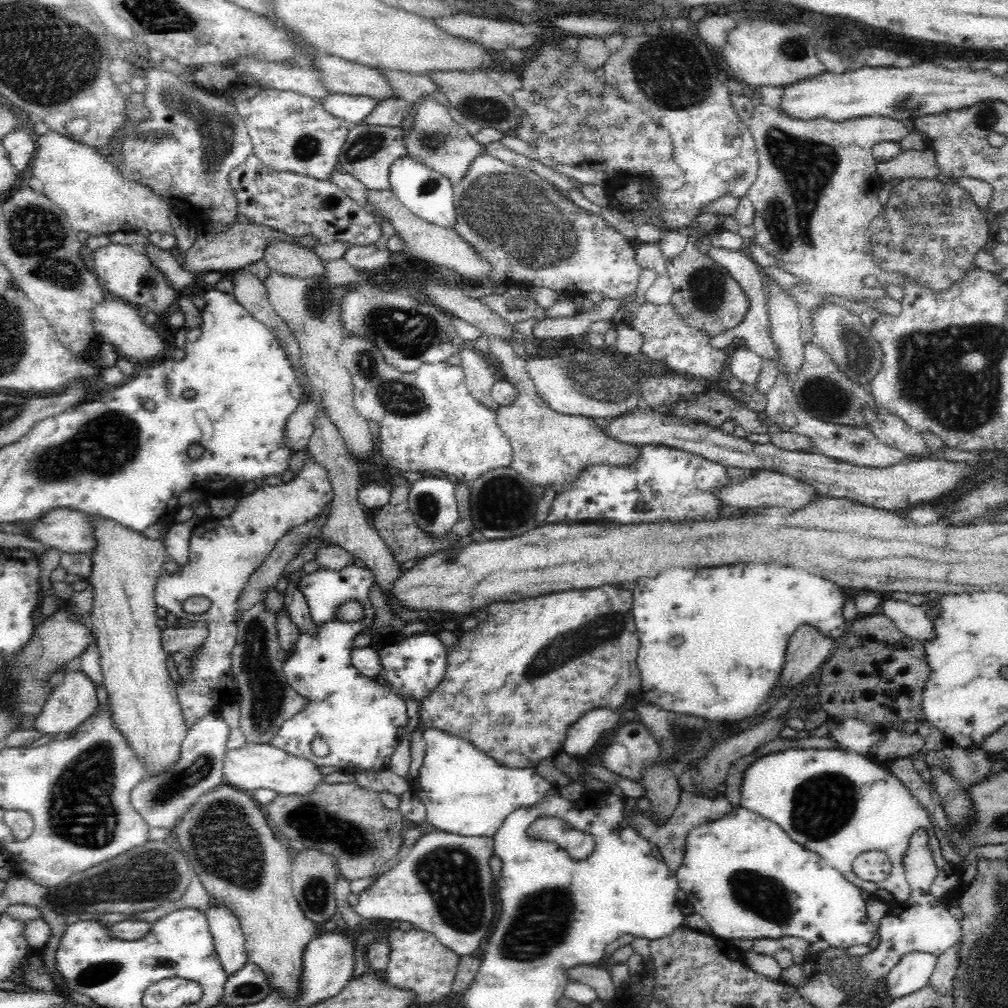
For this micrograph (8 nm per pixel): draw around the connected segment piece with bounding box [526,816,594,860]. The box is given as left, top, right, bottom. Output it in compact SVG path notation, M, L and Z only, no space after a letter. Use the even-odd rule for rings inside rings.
M540 816L526 829L526 835L536 840L551 841L563 848L572 860L584 860L594 850L594 838L590 833L570 828L564 820L552 816Z

